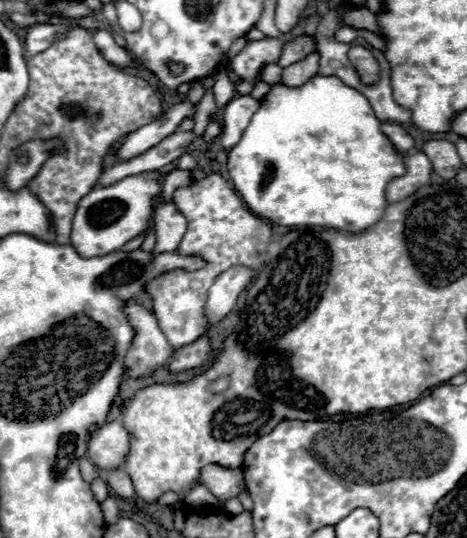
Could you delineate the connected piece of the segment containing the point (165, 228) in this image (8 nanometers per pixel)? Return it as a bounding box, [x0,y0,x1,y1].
[152,201,186,255]

